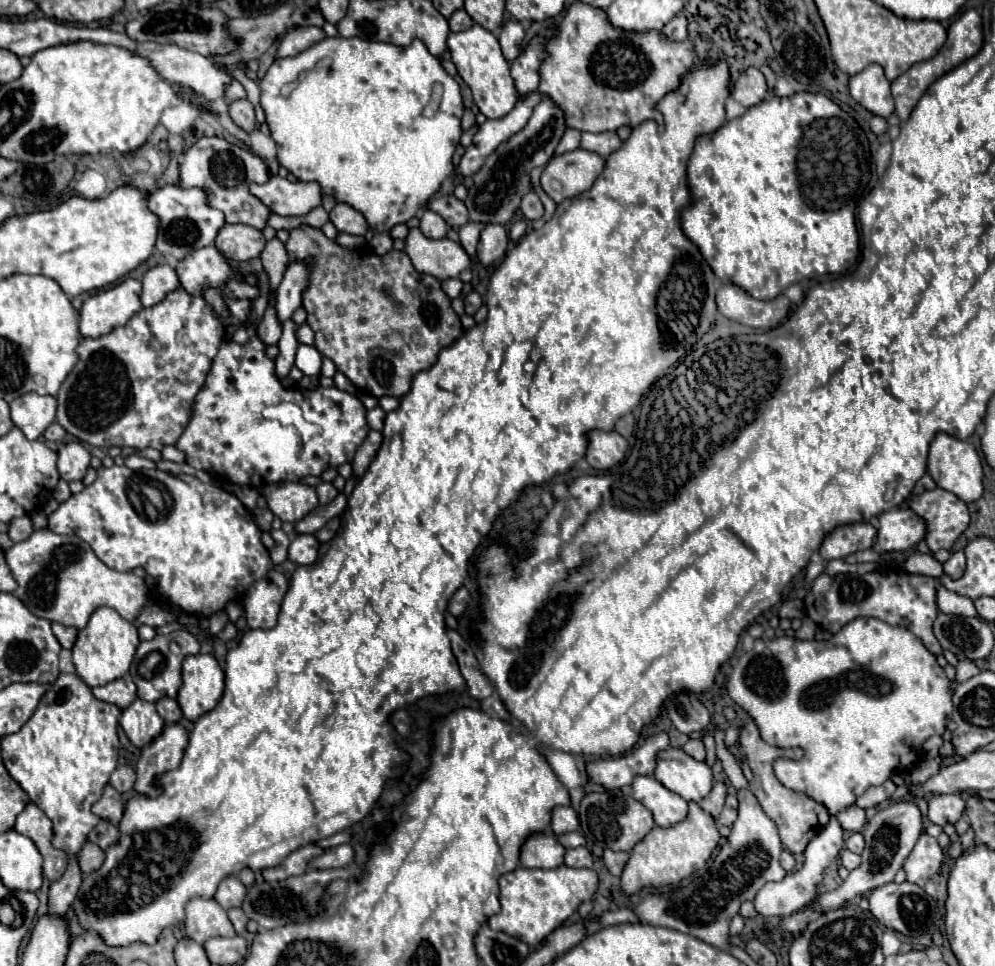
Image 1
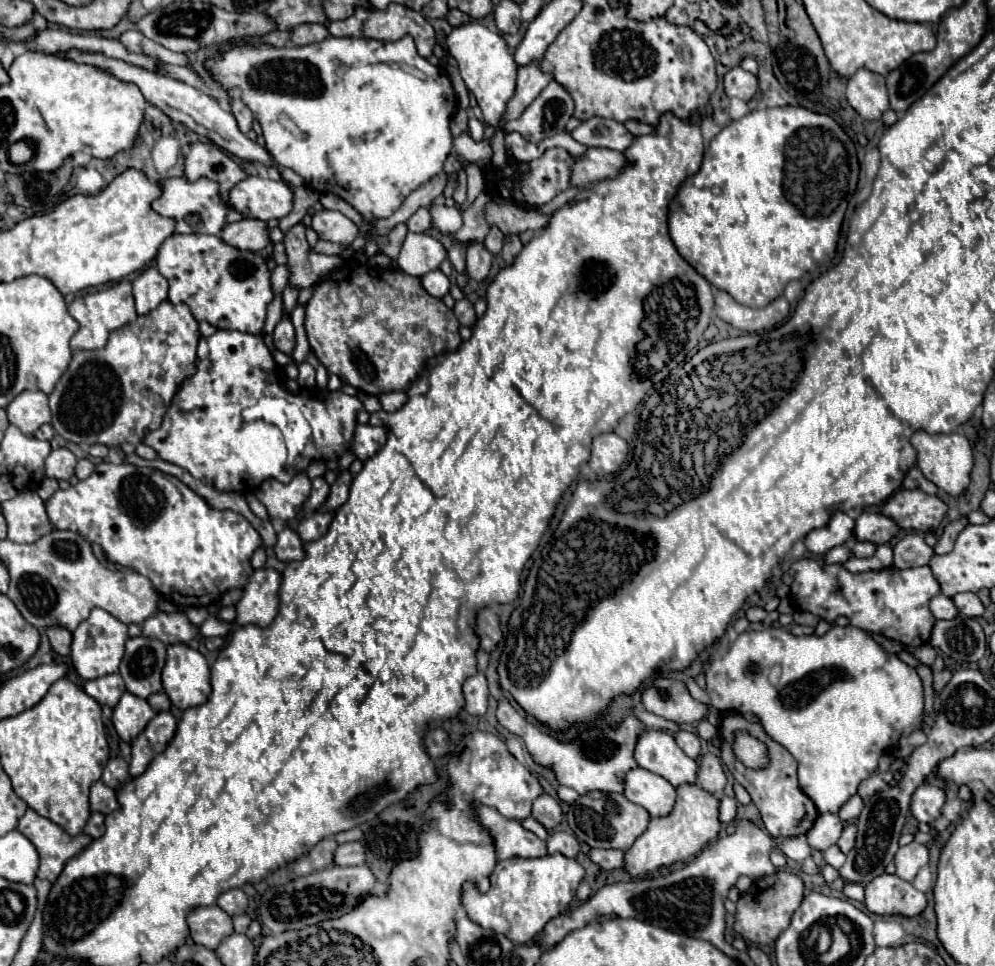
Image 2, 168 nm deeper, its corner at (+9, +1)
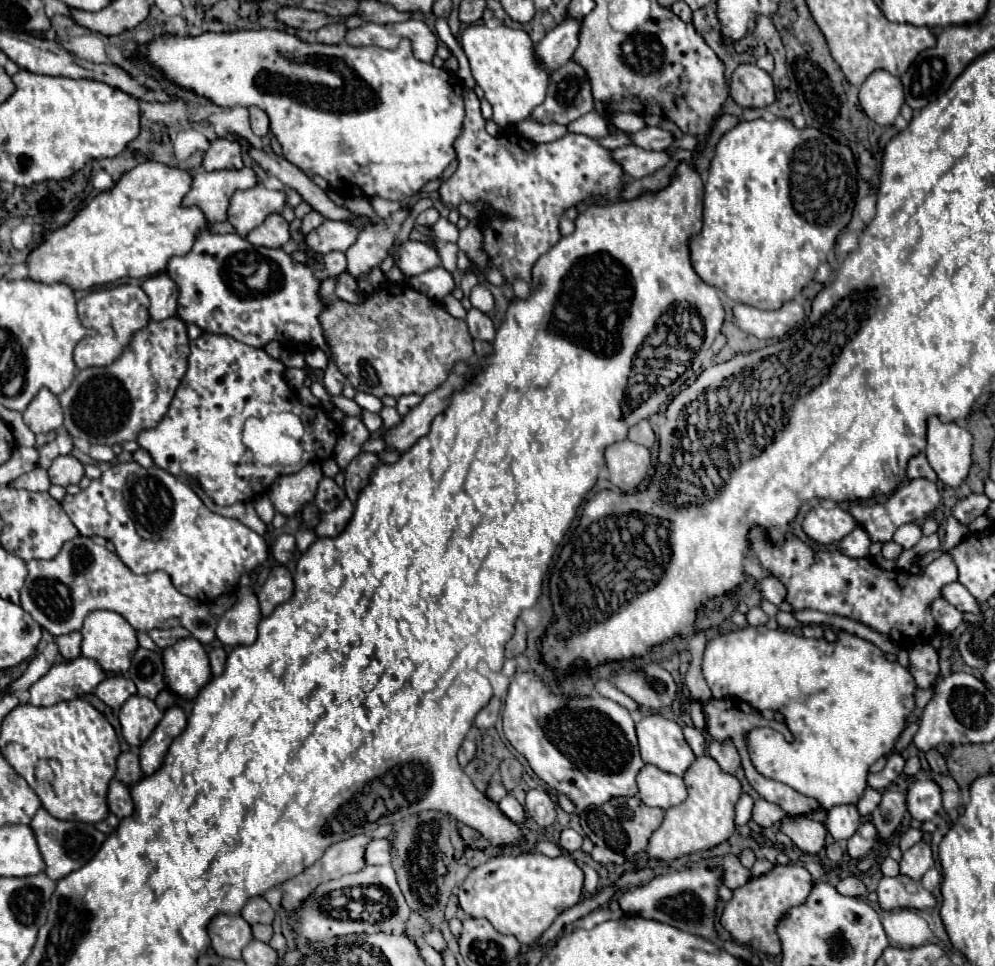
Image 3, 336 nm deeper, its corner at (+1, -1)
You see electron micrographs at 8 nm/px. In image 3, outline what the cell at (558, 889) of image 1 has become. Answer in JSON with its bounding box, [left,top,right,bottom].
[459,853,583,945]

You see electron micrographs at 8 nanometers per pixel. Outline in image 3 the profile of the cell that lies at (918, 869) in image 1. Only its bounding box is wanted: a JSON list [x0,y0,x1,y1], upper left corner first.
[899,841,935,881]

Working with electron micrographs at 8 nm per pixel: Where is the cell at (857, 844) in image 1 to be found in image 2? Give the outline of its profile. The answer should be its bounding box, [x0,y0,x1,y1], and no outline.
[837,823,857,853]

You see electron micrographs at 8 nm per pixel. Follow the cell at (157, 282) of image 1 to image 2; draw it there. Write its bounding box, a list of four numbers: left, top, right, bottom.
[133,267,167,315]

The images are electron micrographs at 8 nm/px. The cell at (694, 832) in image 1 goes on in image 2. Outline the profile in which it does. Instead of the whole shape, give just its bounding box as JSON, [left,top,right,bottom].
[625,783,721,877]

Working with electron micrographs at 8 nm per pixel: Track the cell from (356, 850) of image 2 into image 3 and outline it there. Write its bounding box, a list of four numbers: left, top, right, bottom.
[365,839,389,865]

